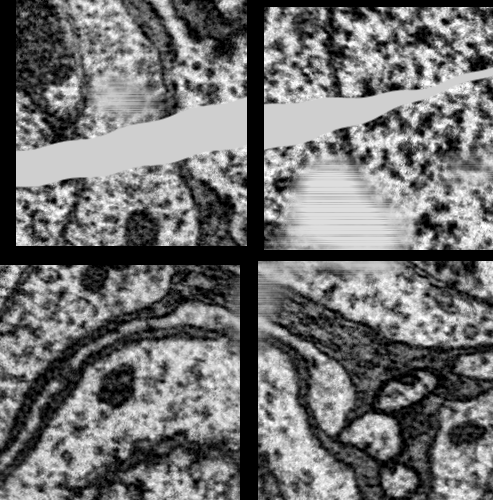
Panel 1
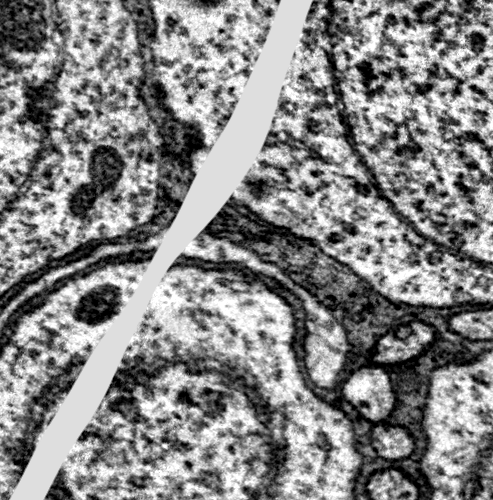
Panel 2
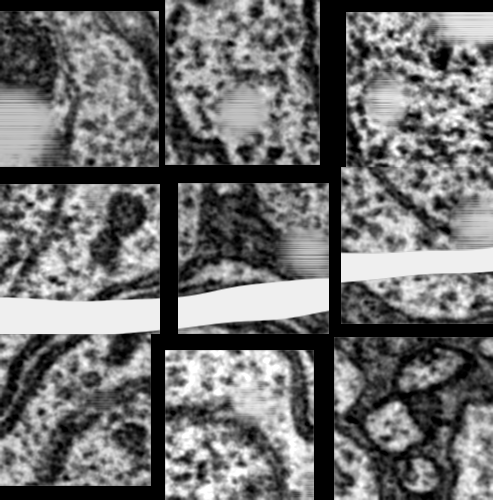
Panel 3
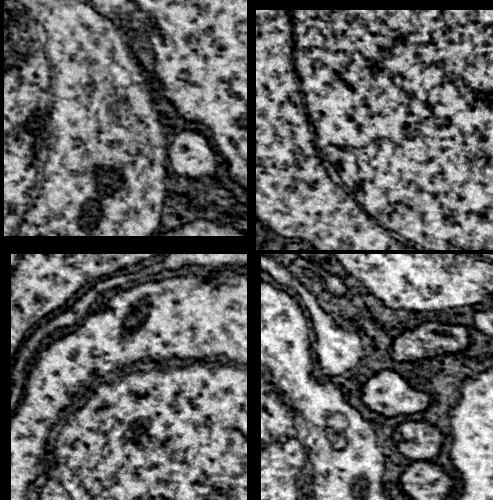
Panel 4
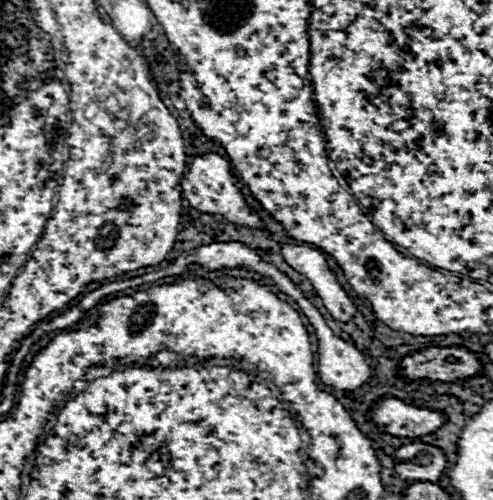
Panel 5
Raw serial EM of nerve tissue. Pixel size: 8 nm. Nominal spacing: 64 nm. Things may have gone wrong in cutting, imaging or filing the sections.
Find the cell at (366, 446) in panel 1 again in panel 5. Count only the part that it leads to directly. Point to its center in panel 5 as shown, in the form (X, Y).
(400, 419)

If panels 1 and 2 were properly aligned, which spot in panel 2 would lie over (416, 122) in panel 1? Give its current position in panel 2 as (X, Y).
(413, 92)

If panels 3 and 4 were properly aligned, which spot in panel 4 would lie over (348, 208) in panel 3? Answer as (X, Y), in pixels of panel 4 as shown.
(319, 222)

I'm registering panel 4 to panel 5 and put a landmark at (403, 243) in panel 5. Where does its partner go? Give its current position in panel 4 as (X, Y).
(394, 229)

